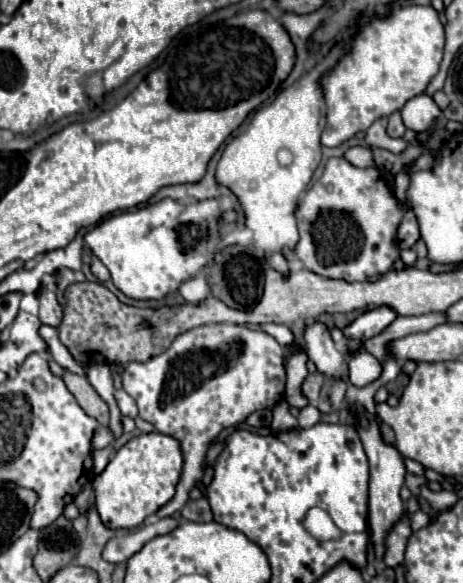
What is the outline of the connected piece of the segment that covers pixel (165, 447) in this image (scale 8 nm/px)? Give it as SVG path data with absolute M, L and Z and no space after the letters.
M150 432L124 444L108 462L104 472L94 478L96 508L104 526L112 530L136 528L146 516L162 508L174 496L174 488L182 474L182 464L180 442L172 436Z

